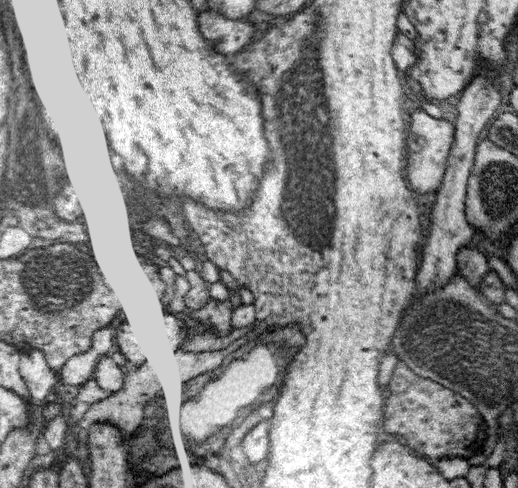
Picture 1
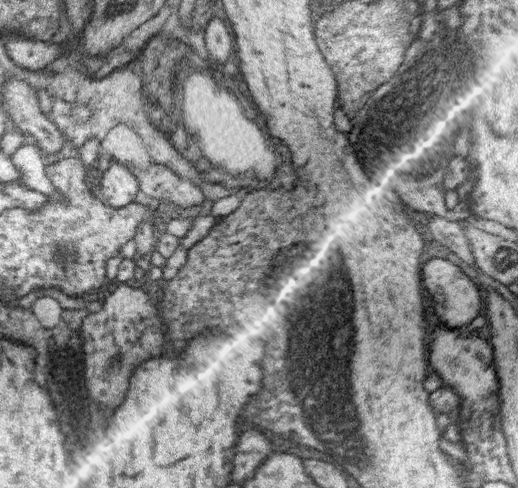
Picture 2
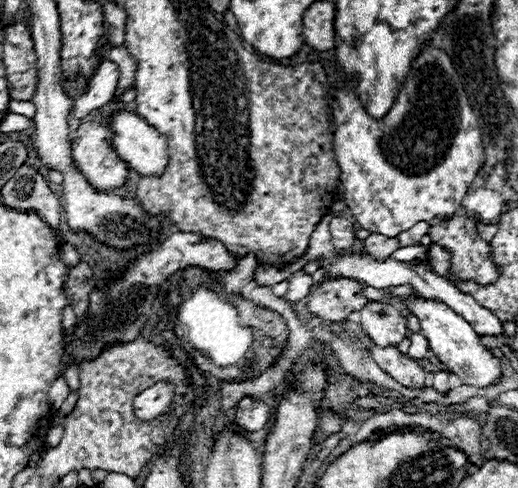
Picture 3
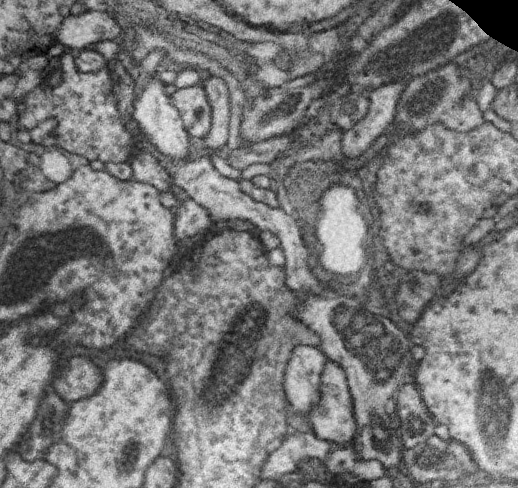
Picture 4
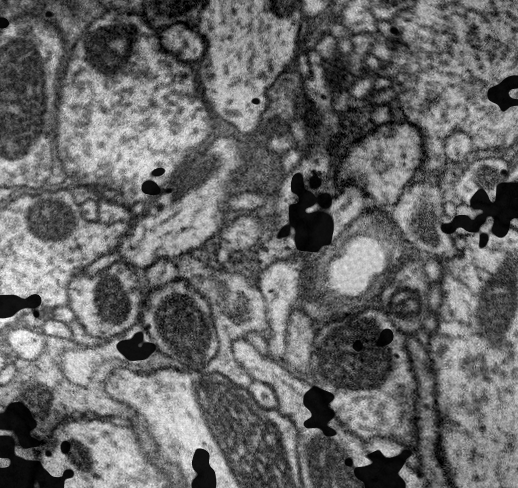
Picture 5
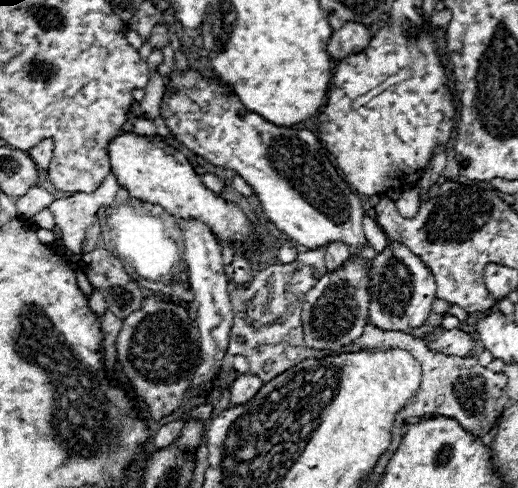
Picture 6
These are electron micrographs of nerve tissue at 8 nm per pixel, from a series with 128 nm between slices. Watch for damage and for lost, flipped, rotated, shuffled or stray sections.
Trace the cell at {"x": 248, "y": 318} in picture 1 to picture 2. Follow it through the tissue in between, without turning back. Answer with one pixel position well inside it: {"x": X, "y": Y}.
{"x": 222, "y": 206}

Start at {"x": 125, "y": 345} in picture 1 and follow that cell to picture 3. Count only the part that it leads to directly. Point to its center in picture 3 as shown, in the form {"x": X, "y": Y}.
{"x": 384, "y": 325}

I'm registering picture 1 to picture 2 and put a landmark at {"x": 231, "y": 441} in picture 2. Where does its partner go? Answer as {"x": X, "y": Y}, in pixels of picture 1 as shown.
{"x": 199, "y": 49}

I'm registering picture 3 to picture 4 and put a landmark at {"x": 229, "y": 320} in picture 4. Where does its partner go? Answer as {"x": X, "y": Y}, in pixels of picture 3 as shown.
{"x": 245, "y": 161}

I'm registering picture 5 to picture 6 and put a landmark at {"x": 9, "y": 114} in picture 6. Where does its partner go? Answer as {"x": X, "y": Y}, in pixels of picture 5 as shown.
{"x": 503, "y": 121}

